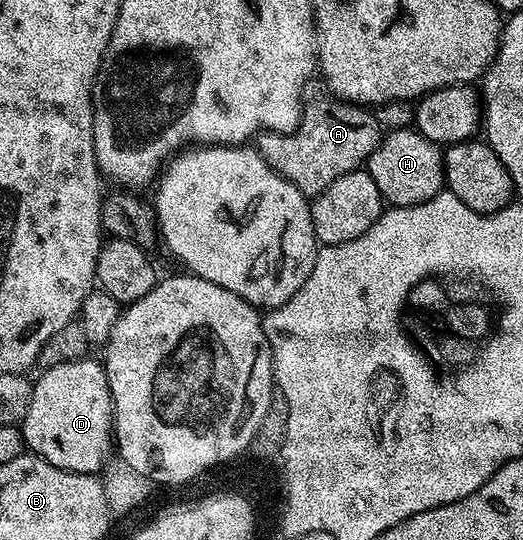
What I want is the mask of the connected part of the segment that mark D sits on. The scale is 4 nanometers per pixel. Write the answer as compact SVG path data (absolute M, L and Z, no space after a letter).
M86 359L48 366L41 378L32 382L30 406L19 432L28 452L47 459L60 469L72 473L100 474L109 449L115 445L113 400L104 364Z

